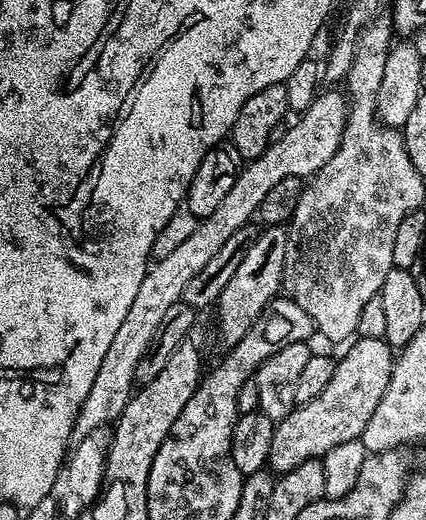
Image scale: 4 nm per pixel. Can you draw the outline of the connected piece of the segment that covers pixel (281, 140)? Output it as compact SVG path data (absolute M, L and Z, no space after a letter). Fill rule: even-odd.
M318 91L315 102L311 102L311 106L307 106L307 110L294 119L297 121L289 129L286 127L270 143L269 149L262 156L248 161L242 167L235 178L235 186L231 186L230 193L223 198L223 202L219 202L215 214L204 217L198 223L195 234L191 234L191 238L187 238L183 246L179 246L172 254L167 254L167 258L156 261L145 273L143 282L139 282L139 290L135 293L135 302L131 302L131 310L127 310L127 318L123 318L123 323L115 333L115 342L111 342L111 347L107 349L103 366L99 366L95 383L91 385L75 418L74 441L87 438L87 434L100 428L109 428L123 414L129 397L135 391L135 366L139 366L139 358L147 354L147 346L151 346L151 338L155 338L155 334L161 329L167 310L182 303L187 282L191 282L191 278L195 278L195 274L199 274L199 270L203 270L203 266L207 266L207 262L211 262L211 258L219 254L219 249L227 243L227 238L231 238L235 230L256 217L263 197L283 178L316 176L331 160L335 150L339 150L349 113L347 96L344 91L325 91Z

